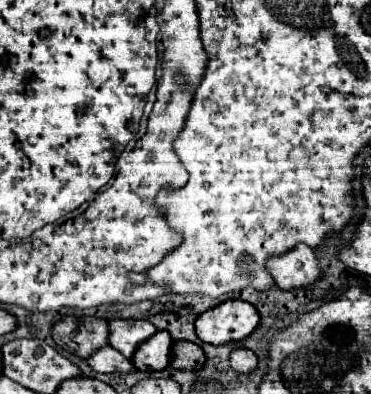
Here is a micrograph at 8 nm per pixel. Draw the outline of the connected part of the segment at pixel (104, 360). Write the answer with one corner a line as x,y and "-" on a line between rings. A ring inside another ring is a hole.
104,346
102,350
94,352
94,356
90,356
86,362
96,372
124,372
124,374
128,374
128,372
136,370
132,360
118,354
118,350
114,350
112,346

